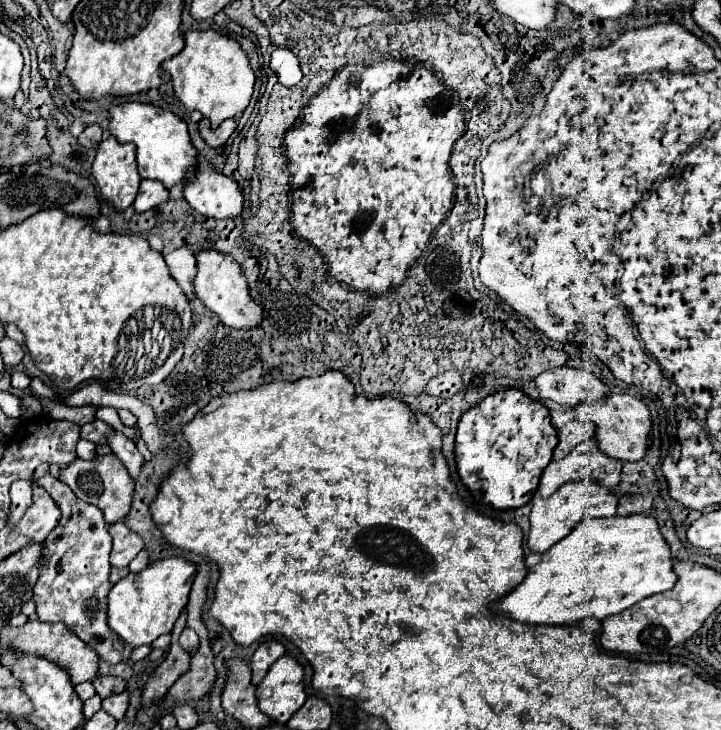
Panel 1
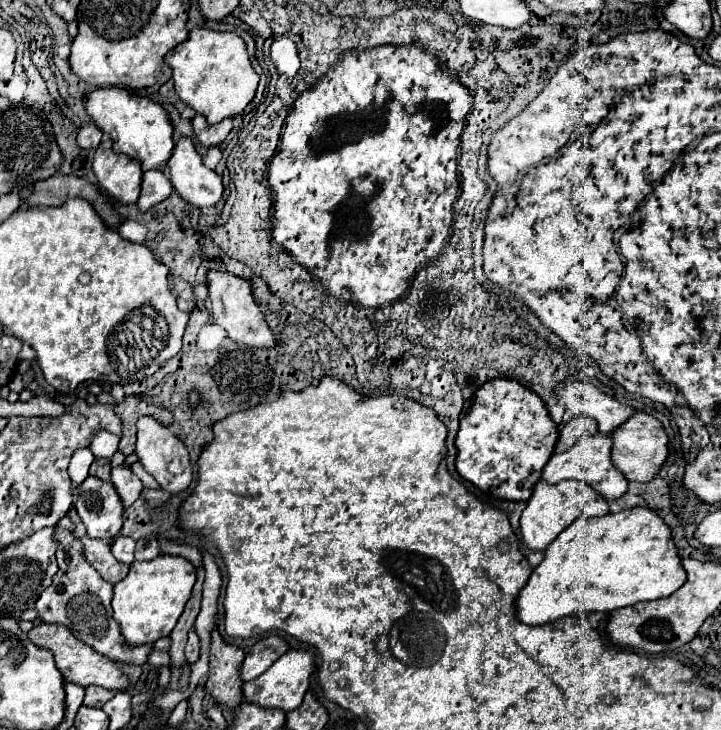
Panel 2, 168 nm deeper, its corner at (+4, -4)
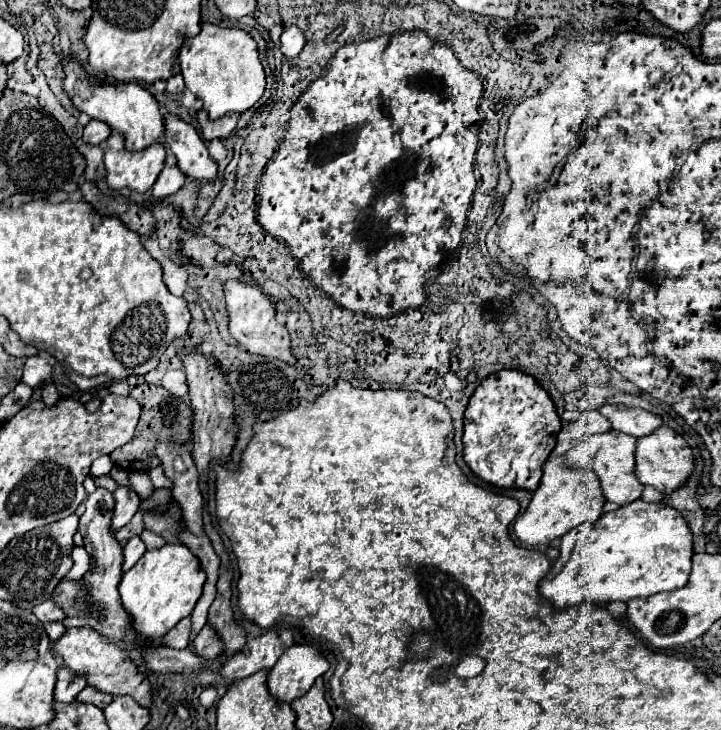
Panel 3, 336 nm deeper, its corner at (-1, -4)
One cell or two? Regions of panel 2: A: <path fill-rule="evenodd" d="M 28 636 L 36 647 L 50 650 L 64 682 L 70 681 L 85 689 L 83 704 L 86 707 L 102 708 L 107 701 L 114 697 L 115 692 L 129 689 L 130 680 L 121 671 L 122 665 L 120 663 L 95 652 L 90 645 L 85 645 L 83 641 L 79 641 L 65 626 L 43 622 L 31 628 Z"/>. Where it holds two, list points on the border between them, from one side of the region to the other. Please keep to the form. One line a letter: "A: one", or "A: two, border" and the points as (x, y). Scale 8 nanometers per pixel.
A: two, border (84, 688), (87, 685), (95, 685), (114, 692)

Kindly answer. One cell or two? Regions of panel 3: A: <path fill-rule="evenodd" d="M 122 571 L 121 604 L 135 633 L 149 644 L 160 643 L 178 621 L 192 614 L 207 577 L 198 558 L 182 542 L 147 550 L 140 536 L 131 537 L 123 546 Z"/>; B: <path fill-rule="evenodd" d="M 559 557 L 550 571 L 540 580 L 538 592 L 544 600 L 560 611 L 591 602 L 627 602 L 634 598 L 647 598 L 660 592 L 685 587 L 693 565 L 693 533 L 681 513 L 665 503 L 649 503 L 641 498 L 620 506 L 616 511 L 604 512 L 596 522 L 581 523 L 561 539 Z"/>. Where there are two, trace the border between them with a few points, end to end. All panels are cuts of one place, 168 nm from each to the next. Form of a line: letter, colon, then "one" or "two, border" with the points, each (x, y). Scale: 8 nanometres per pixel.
A: two, border (147, 550), (135, 563), (123, 573)
B: one

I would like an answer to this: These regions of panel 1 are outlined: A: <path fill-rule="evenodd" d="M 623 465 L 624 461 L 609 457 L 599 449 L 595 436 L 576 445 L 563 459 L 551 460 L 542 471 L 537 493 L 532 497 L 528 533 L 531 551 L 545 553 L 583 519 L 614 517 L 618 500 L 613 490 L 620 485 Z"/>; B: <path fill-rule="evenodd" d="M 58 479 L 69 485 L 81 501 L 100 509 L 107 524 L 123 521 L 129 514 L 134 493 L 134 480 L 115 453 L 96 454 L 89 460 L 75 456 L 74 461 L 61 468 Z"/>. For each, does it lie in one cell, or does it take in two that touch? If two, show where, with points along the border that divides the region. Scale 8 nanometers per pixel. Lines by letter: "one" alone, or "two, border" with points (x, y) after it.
A: two, border (612, 490), (599, 482), (572, 480), (561, 484), (547, 497), (536, 493)
B: one

